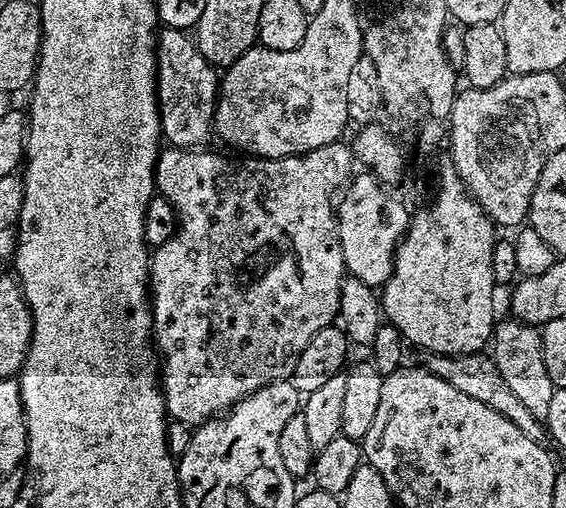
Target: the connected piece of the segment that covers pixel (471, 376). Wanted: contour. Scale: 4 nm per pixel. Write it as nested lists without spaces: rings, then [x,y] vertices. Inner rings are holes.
[[[425,352],[423,358],[425,358],[423,367],[428,372],[443,378],[443,382],[451,382],[455,390],[463,390],[463,394],[483,402],[483,406],[491,406],[491,410],[499,410],[499,414],[503,414],[503,418],[507,418],[510,422],[515,422],[515,426],[519,426],[519,430],[523,430],[523,434],[527,434],[531,442],[546,443],[545,424],[537,420],[531,414],[531,410],[527,410],[527,406],[519,402],[519,398],[515,398],[511,386],[503,382],[503,374],[499,374],[499,366],[494,362],[492,355],[472,352],[470,356],[444,356],[438,352]]]

